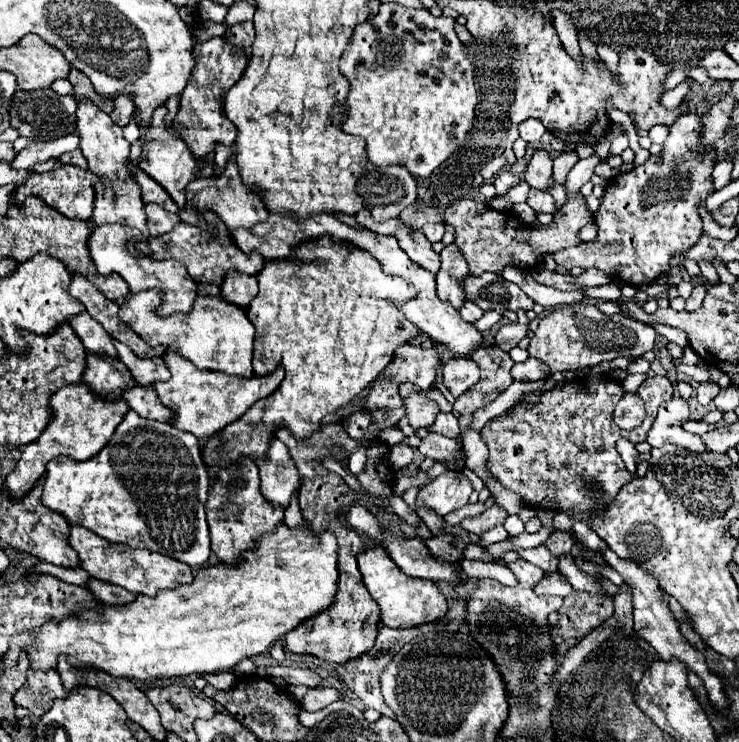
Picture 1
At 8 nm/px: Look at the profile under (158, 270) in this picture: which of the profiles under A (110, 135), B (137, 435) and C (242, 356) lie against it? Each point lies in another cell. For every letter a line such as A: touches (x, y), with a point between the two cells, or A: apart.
A: touches (123, 225)
B: apart
C: touches (160, 301)

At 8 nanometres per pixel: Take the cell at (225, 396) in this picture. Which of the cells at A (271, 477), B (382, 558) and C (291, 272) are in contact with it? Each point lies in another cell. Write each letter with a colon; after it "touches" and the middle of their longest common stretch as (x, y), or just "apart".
A: apart
B: apart
C: touches (257, 400)

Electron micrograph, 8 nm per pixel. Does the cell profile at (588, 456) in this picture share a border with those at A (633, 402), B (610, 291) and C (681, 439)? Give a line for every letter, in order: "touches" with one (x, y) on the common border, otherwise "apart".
A: touches (635, 426)
B: apart
C: touches (656, 417)

